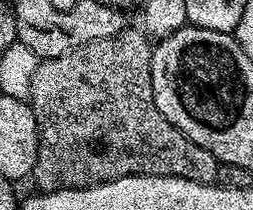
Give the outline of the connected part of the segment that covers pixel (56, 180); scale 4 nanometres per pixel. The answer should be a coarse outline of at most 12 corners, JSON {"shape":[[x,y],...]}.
{"shape":[[134,26],[32,78],[44,192],[122,176],[214,184],[160,110]]}

